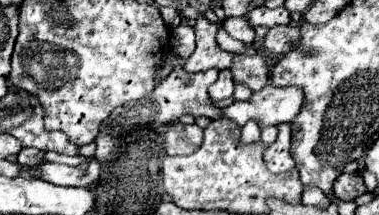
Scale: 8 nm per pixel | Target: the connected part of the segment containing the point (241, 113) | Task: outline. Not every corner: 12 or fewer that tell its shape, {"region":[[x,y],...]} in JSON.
{"region":[[272,87],[234,101],[222,117],[236,127],[290,123],[302,105],[298,87]]}

